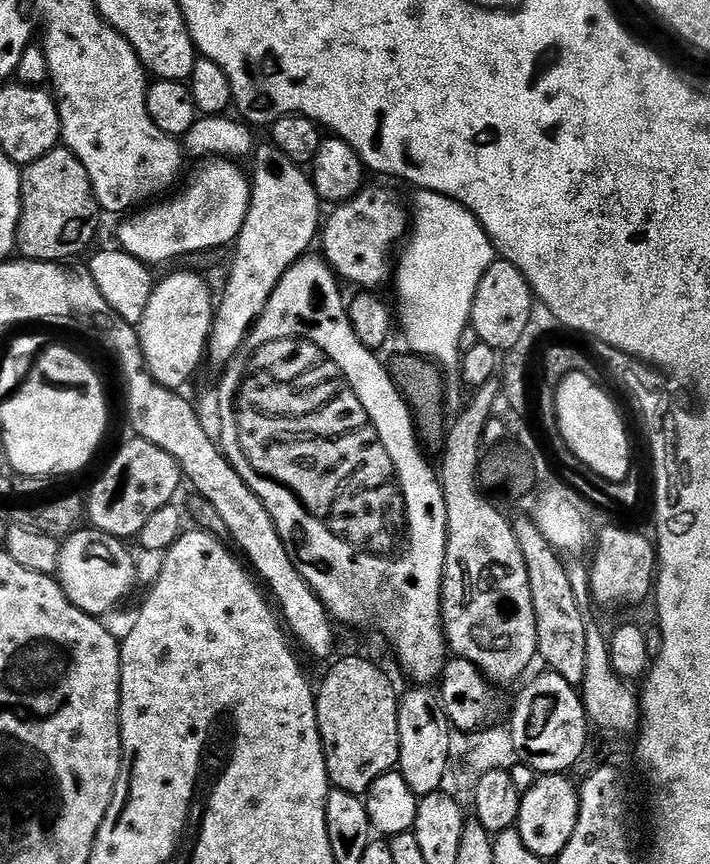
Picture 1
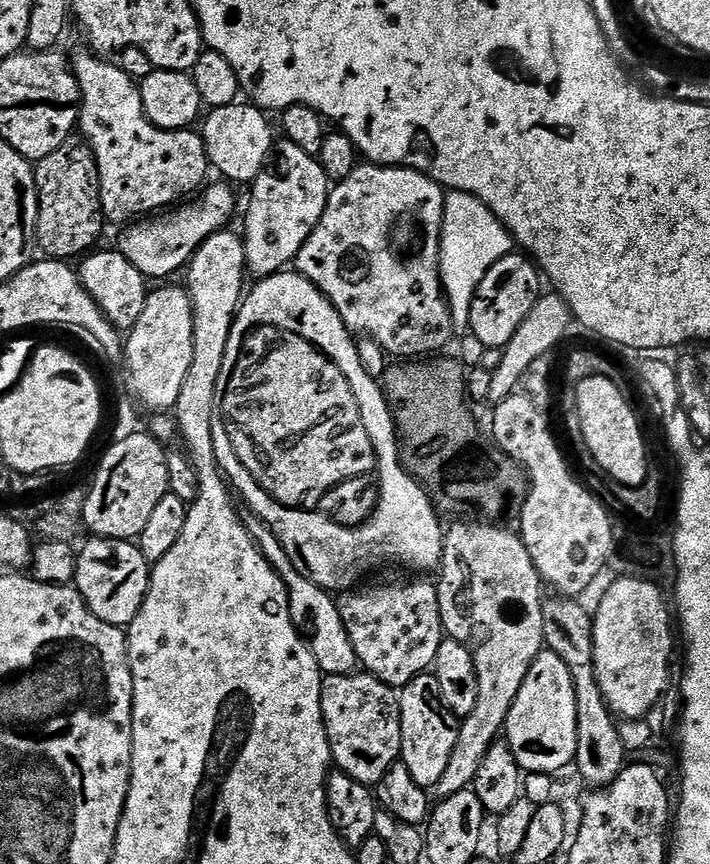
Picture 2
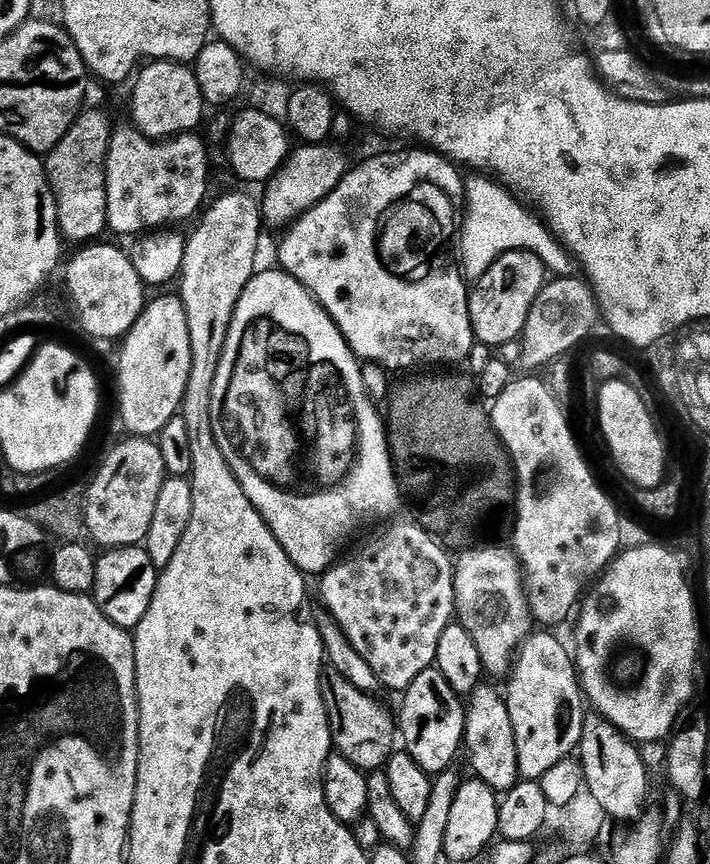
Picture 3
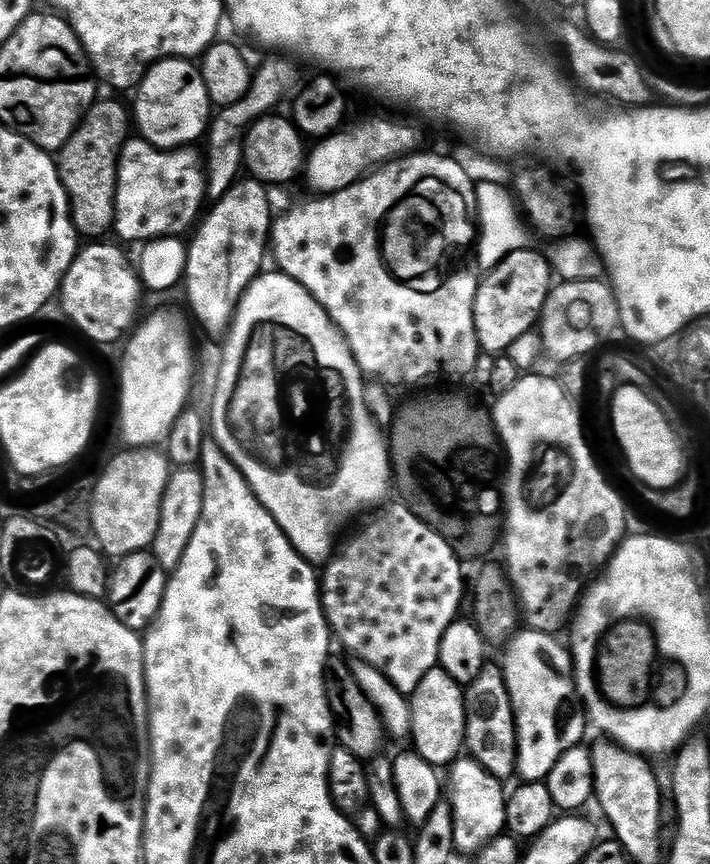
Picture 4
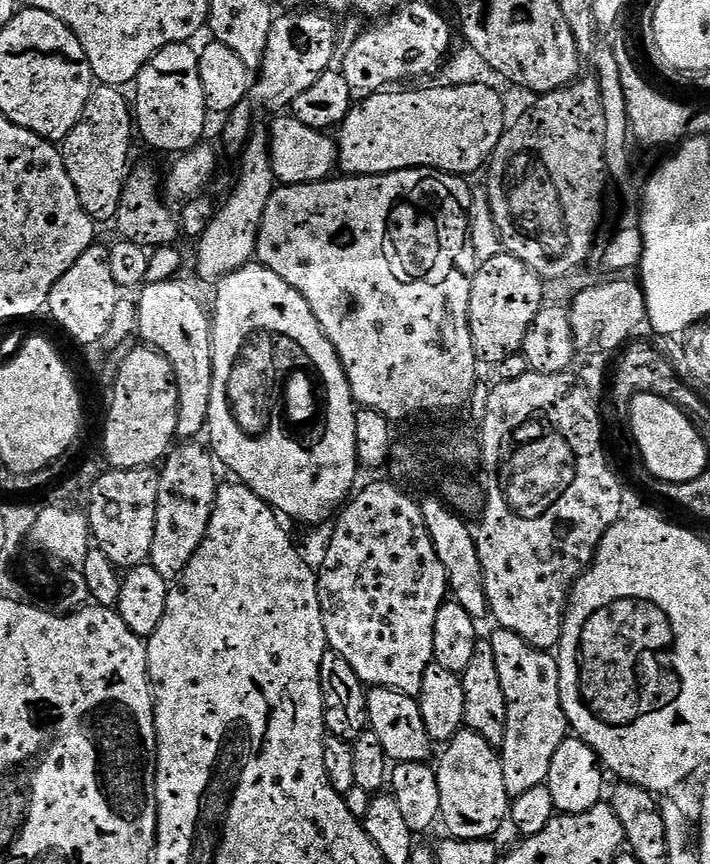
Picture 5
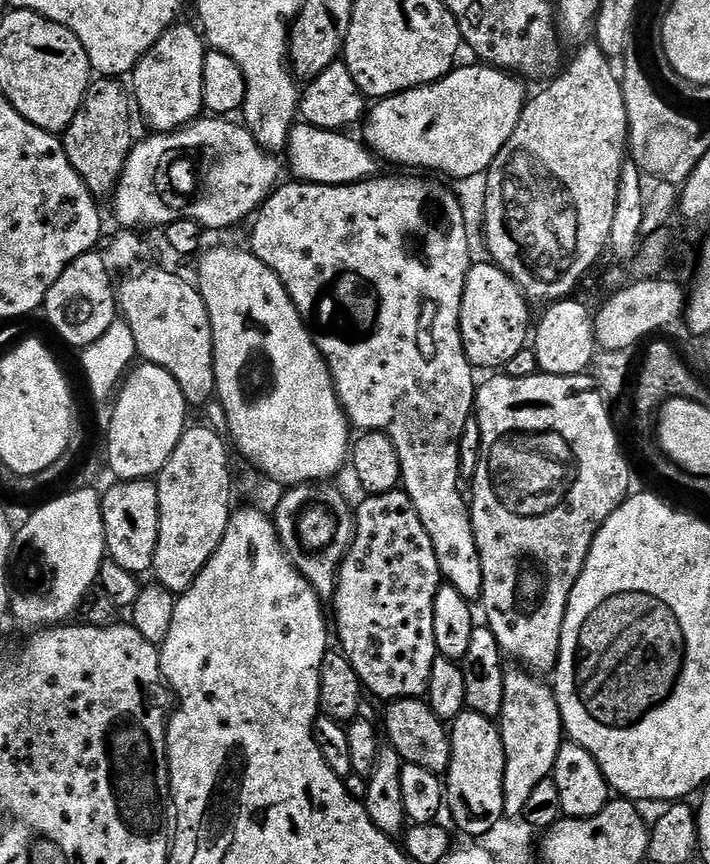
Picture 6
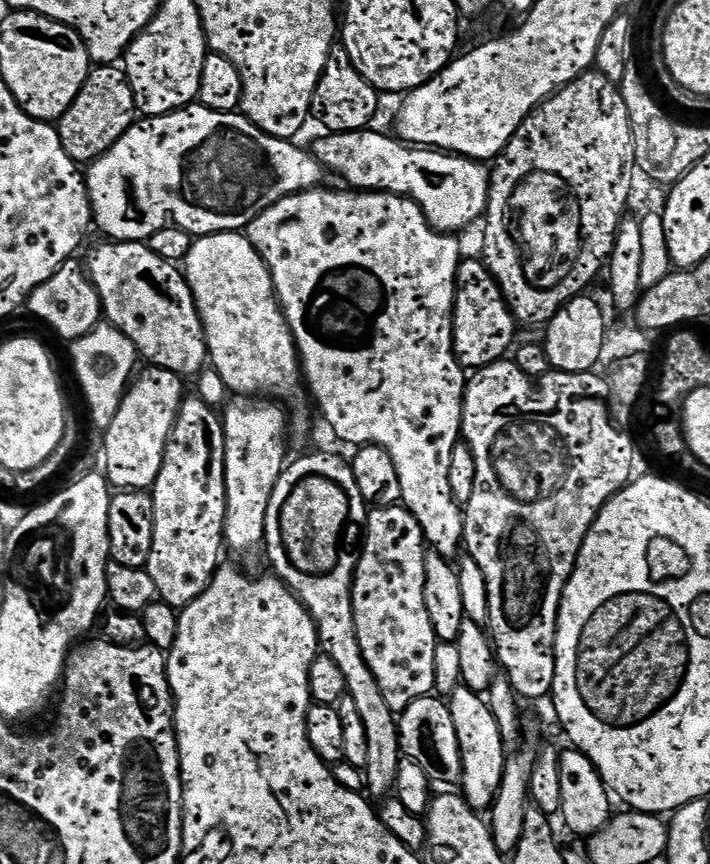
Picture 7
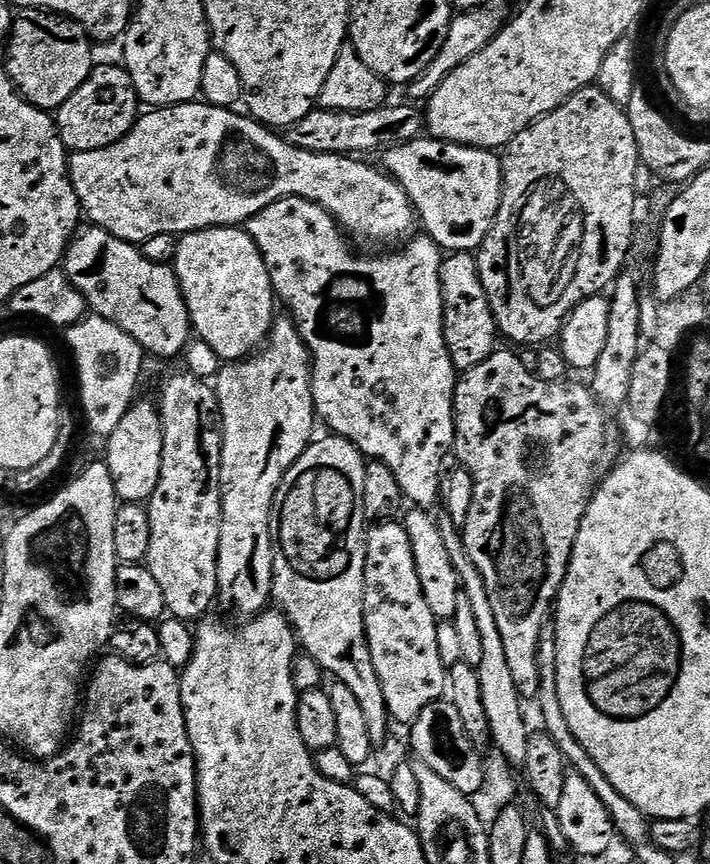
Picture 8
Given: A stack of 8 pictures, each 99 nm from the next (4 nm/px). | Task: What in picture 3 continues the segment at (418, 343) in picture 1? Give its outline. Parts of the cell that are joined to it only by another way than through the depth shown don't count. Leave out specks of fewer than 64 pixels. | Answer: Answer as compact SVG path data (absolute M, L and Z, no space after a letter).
M484 174L469 176L464 180L462 227L458 232L458 263L469 281L481 280L492 263L507 252L529 252L543 262L549 273L560 278L573 275L572 258L542 220L495 179Z

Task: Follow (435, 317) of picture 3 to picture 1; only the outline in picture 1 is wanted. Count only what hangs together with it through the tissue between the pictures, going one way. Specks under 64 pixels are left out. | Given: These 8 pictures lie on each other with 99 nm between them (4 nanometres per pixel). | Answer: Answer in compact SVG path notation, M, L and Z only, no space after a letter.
M368 186L344 203L335 205L331 211L318 236L328 267L345 285L357 284L360 290L378 290L376 288L382 287L387 280L389 283L394 272L392 251L410 232L410 216L404 213L399 198L384 188Z

